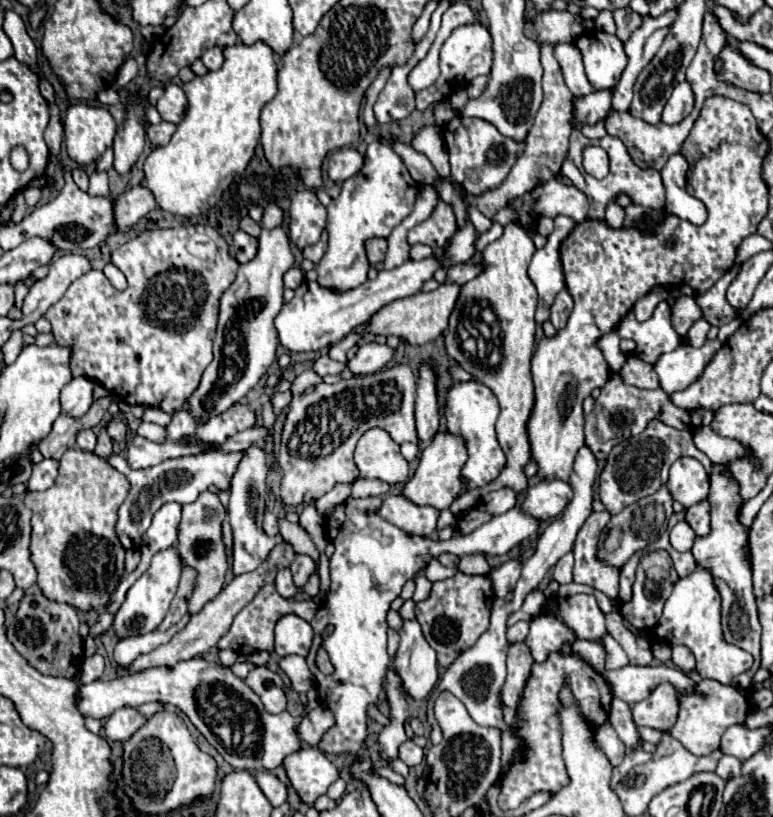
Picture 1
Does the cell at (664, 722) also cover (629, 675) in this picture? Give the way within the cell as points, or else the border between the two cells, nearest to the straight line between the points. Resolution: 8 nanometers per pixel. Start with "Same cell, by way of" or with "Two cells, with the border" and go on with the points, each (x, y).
Two cells, with the border (631, 705), (648, 698), (663, 683), (672, 684), (676, 692), (679, 692), (679, 697)

